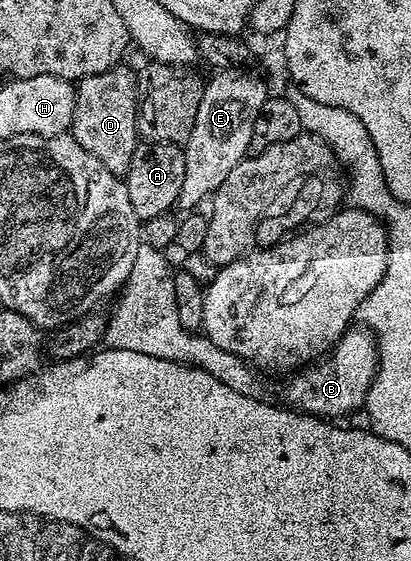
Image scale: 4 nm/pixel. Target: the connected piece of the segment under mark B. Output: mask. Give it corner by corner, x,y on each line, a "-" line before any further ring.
363,327
349,328
332,348
327,359
293,372
284,385
284,397
291,408
321,419
344,419
361,408
376,378
378,354
371,333

